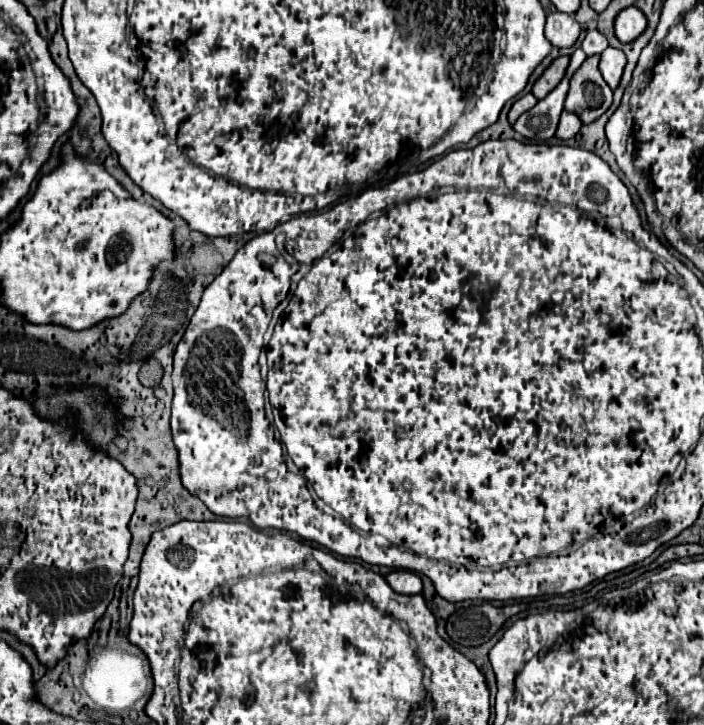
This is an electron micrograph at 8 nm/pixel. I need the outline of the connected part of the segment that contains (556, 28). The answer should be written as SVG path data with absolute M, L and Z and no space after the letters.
M554 12L546 20L546 38L556 48L572 48L580 36L580 24L562 12Z

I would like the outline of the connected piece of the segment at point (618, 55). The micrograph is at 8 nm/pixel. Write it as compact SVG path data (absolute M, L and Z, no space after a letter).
M608 46L604 52L602 52L602 58L600 58L600 72L606 80L606 84L616 90L618 84L620 84L620 78L622 78L622 72L624 72L624 66L626 66L626 56L622 50L616 50L612 46Z

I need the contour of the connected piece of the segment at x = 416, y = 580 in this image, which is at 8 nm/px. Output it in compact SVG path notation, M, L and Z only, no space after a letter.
M396 570L396 572L390 572L386 576L388 584L400 592L400 594L420 594L422 592L422 580L418 574L414 572L406 572L406 570Z

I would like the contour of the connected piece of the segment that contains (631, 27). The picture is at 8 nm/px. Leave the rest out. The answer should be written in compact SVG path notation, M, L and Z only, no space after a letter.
M630 6L622 10L616 18L616 36L622 44L630 44L642 34L642 30L646 30L646 26L648 26L646 16L636 6Z

